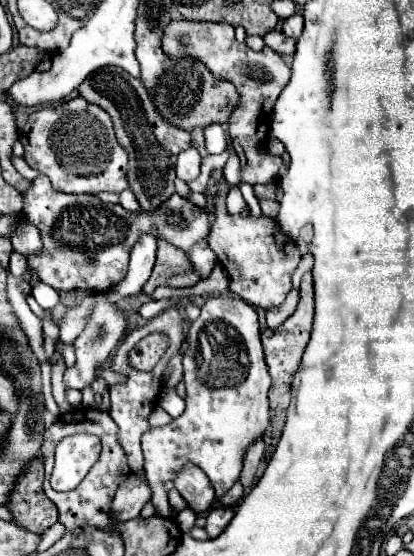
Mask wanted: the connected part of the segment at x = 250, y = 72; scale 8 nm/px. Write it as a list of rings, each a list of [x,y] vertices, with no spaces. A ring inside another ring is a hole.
[[[173,20],[167,24],[163,32],[163,50],[165,54],[175,58],[193,56],[207,64],[207,68],[223,80],[233,82],[241,96],[241,106],[233,112],[229,120],[229,132],[233,138],[233,146],[241,158],[241,182],[251,184],[273,184],[279,180],[279,168],[283,160],[269,152],[261,152],[263,142],[267,140],[267,120],[271,116],[273,104],[281,94],[283,86],[287,86],[291,78],[291,68],[285,60],[273,52],[271,48],[263,48],[261,52],[253,52],[245,42],[235,40],[235,28],[231,24],[221,22],[189,22],[189,20]],[[179,34],[187,34],[189,42],[179,42]]]

